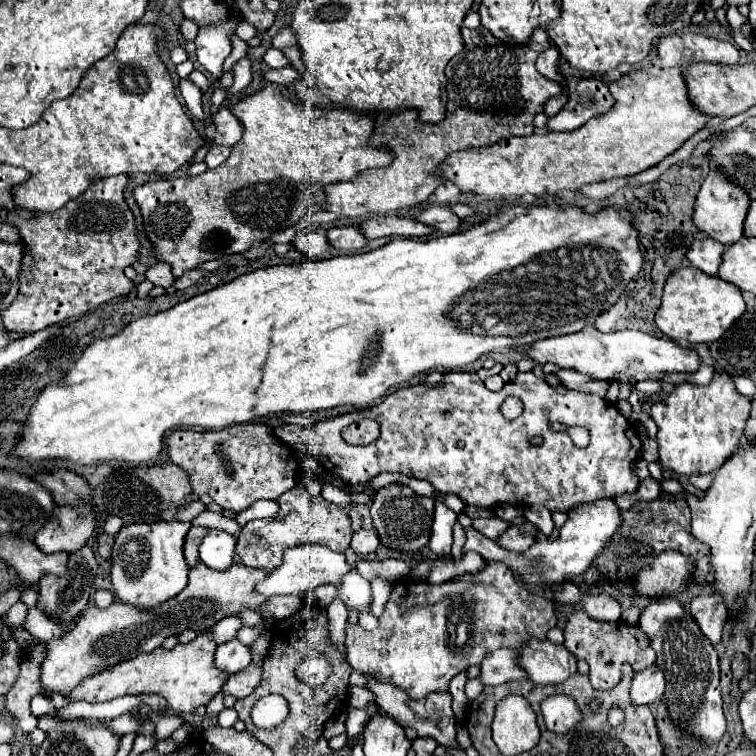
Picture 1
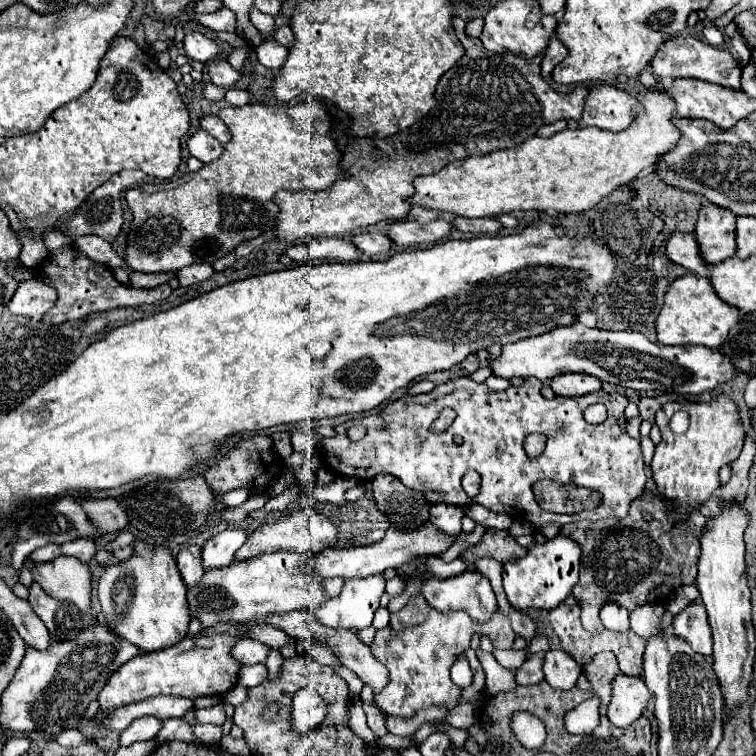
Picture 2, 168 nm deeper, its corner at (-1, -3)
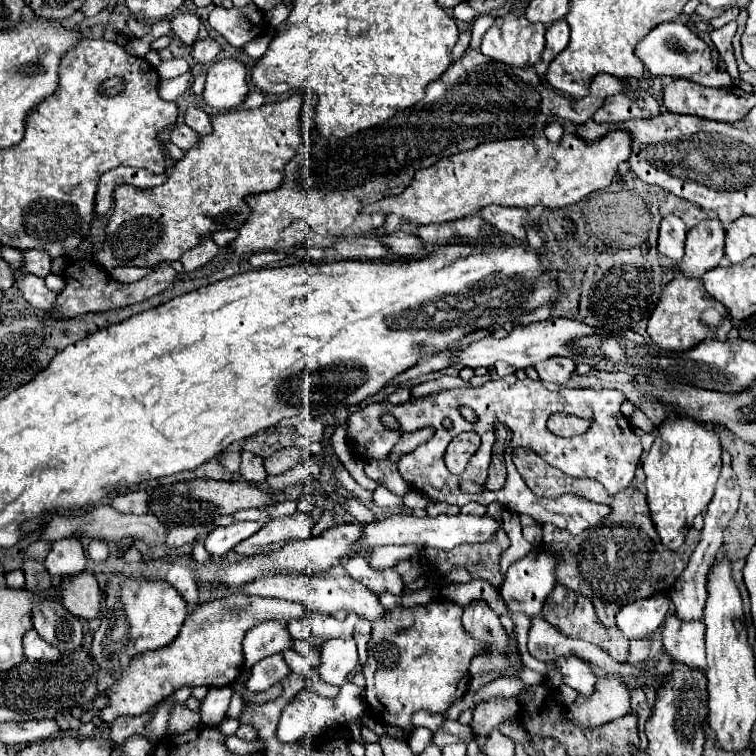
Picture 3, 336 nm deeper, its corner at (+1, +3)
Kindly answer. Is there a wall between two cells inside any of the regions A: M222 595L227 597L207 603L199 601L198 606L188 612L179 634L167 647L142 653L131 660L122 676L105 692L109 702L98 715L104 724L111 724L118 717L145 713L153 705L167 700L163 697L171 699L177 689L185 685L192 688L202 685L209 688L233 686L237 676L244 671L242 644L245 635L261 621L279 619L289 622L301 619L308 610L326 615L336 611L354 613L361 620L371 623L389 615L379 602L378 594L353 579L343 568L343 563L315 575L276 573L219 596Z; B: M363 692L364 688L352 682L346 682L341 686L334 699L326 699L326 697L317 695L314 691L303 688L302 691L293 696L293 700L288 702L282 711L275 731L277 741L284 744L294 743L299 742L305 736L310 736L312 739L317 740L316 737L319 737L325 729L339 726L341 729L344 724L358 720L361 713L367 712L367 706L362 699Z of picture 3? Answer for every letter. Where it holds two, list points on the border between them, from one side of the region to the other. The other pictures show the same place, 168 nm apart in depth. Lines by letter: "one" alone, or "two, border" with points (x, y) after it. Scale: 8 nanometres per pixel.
A: two, border (233, 592), (283, 598), (303, 604), (308, 609)
B: one

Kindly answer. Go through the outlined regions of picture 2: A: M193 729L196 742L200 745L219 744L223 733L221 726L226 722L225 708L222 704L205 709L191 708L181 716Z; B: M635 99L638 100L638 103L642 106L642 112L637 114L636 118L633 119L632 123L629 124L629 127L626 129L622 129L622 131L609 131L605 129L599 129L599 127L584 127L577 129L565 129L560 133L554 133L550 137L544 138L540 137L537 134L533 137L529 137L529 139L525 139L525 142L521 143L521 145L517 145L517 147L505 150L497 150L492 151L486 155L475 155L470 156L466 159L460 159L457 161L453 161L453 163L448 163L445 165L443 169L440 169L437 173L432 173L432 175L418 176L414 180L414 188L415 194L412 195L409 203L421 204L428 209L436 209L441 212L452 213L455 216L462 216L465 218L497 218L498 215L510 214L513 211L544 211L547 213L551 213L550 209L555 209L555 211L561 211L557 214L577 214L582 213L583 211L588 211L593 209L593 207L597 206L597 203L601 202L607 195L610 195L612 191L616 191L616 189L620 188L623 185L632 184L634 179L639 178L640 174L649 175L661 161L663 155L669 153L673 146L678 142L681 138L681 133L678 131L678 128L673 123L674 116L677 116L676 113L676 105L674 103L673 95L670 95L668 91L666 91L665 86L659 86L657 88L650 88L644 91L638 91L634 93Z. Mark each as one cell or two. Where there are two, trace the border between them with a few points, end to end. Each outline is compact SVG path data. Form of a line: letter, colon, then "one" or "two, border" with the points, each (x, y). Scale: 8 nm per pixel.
A: two, border (196, 710), (194, 717), (199, 722), (220, 726)
B: one

